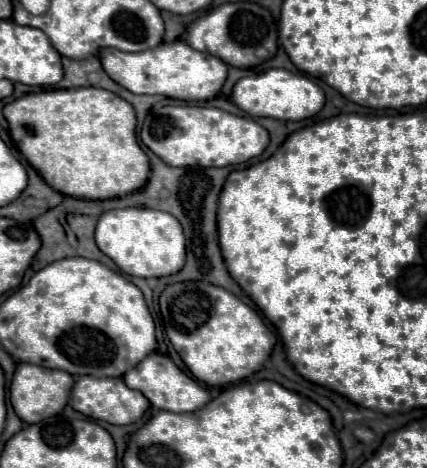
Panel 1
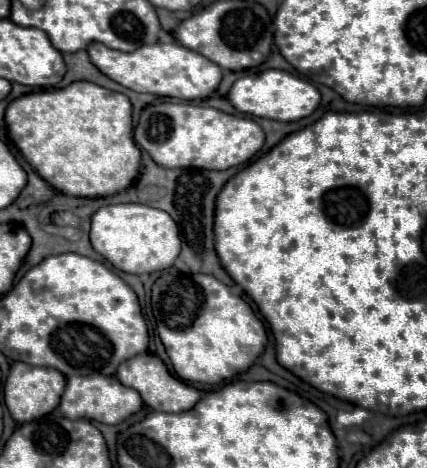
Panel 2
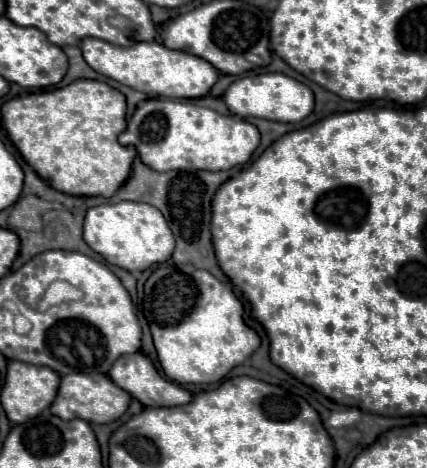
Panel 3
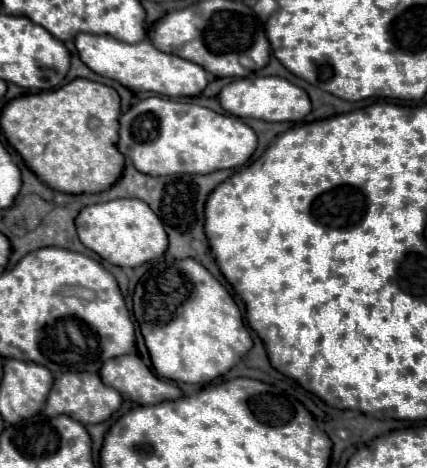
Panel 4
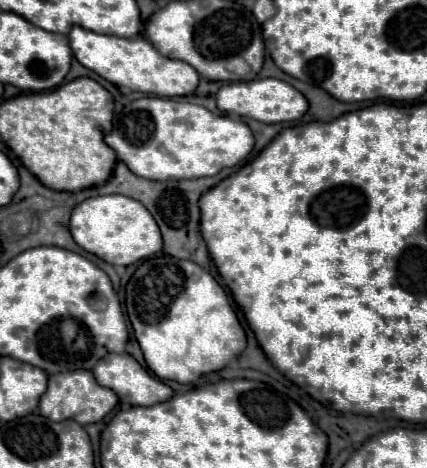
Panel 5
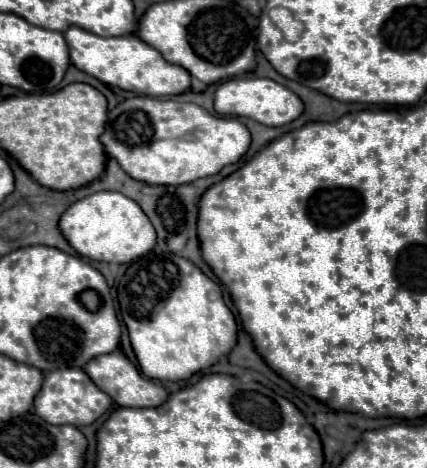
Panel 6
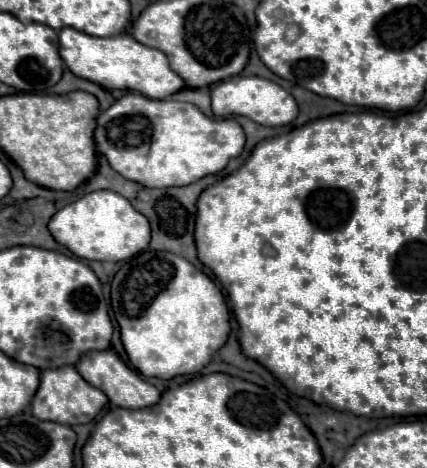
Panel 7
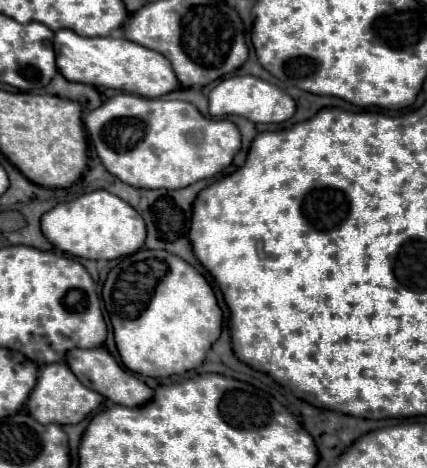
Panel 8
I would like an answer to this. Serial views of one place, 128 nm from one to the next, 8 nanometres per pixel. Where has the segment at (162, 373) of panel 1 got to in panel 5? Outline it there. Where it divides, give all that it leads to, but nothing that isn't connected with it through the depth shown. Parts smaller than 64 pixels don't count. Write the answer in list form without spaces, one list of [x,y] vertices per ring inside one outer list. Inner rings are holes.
[[[108,354],[92,370],[100,386],[112,388],[132,406],[152,406],[172,398],[172,388],[146,372],[130,354]]]

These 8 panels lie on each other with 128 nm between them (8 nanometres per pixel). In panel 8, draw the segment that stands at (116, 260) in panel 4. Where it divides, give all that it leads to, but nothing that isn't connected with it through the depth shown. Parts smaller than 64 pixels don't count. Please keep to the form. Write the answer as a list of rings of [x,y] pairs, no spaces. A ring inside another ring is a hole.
[[[94,190],[78,196],[76,200],[58,204],[40,218],[40,228],[46,240],[58,250],[90,260],[114,260],[138,252],[146,240],[146,226],[142,216],[122,198]]]

